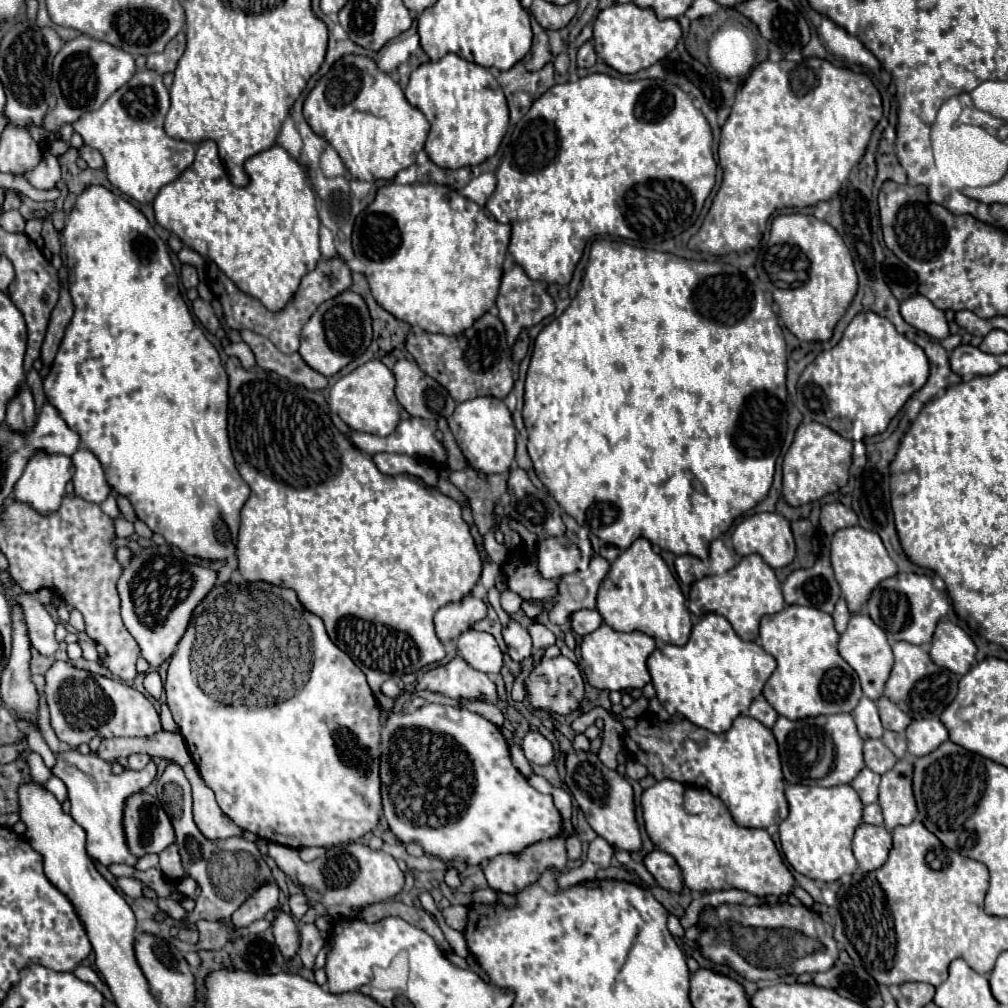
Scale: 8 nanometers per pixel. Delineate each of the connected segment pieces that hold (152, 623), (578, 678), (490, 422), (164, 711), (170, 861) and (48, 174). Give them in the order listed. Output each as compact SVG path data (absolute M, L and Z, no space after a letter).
M169 544L151 546L133 556L119 578L121 616L125 628L141 648L141 656L151 668L161 666L175 652L185 628L189 626L193 608L213 590L217 574L211 568L187 562Z
M565 656L541 658L541 662L531 670L525 686L529 690L529 698L535 708L545 710L545 712L557 712L557 714L569 714L569 712L577 710L577 706L583 698L583 690L585 690L581 670L577 668L577 664L573 664Z
M475 398L457 404L453 416L447 419L449 429L469 466L483 474L507 472L515 458L515 426L511 412L499 398Z
M161 704L161 724L163 724L163 730L169 730L169 732L177 732L177 724L167 708L167 704Z
M171 844L167 850L163 850L159 858L161 858L161 870L163 870L165 878L177 880L177 878L185 876L185 870L183 870L183 864L181 864L181 854L179 854L177 844Z
M45 152L39 166L35 170L31 170L31 174L25 178L39 190L51 190L61 180L61 170L59 170L57 158L53 154Z

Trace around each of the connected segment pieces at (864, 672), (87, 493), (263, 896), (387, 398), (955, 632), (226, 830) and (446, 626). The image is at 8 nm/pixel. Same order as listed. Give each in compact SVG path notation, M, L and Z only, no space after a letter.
M867 614L851 616L847 630L841 634L841 640L839 640L839 654L859 674L865 696L869 696L871 700L877 700L883 694L885 682L887 682L891 666L893 666L893 652L891 652L885 632L873 620L869 620Z
M79 448L71 458L75 464L75 474L73 474L75 494L77 496L81 494L81 498L87 502L101 504L111 492L111 488L105 480L101 462L87 448Z
M269 880L269 884L257 888L257 892L253 892L253 896L249 896L249 900L245 900L245 904L241 904L237 912L233 912L231 920L239 928L249 926L251 922L263 918L269 910L273 910L277 902L279 902L279 886L273 880Z
M369 360L335 382L335 386L329 392L329 406L349 428L377 436L389 436L401 420L399 402L393 394L393 388L393 372L381 360Z
M941 620L937 624L929 652L935 664L941 664L941 668L949 668L951 672L963 676L975 662L975 652L975 642L957 624L949 620Z
M193 762L183 766L183 772L193 788L193 816L195 824L207 840L225 840L233 834L241 834L243 830L235 826L217 806L217 800L211 788L201 780L197 766Z
M467 596L461 602L447 604L435 614L435 634L441 642L455 640L461 632L469 630L475 622L487 616L487 604L475 596Z

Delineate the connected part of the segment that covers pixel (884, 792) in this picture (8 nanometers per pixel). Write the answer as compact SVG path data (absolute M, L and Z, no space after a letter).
M901 758L893 766L893 770L881 776L879 806L883 810L885 828L889 828L889 832L899 824L903 826L911 824L913 818L917 816L915 798L911 790L911 774L913 774L911 758Z

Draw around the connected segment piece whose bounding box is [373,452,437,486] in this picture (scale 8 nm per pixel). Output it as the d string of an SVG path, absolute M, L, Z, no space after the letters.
M381 452L373 456L373 462L383 474L411 474L423 478L427 486L437 486L437 468L433 468L427 462L421 462L419 458Z

